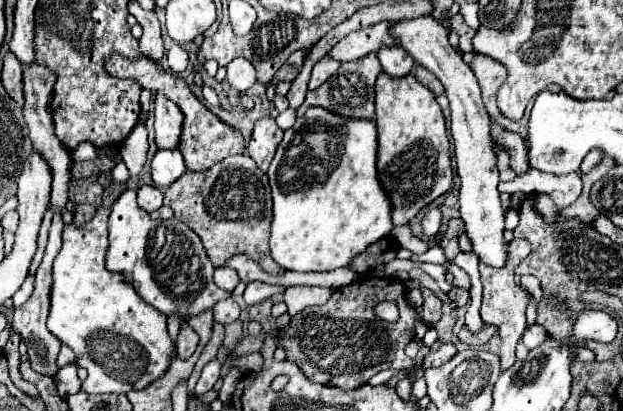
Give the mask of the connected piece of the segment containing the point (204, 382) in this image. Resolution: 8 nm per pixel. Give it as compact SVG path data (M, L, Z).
M212 359L204 369L202 369L202 375L196 383L196 389L194 393L206 393L214 387L214 383L220 379L220 369L222 369L222 363L218 359Z

